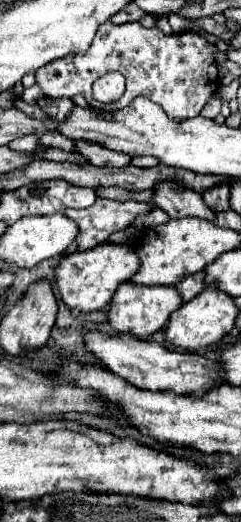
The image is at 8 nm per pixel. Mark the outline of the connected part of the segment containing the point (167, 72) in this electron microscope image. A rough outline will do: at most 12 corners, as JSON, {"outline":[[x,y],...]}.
{"outline":[[140,22],[98,26],[88,52],[36,70],[44,98],[126,92],[194,118],[218,88],[216,44]]}

